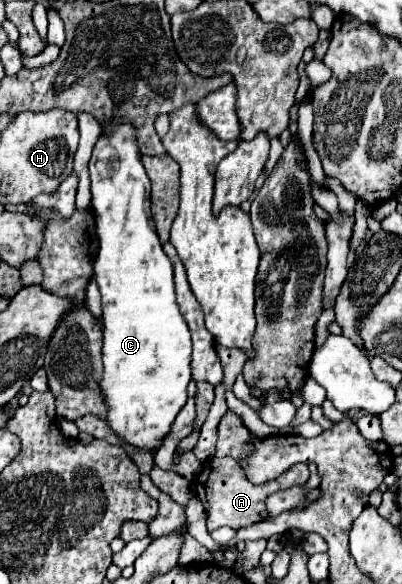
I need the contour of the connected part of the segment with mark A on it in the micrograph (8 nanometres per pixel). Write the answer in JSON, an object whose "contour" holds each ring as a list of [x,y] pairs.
{"contour":[[[211,458],[203,464],[203,470],[197,474],[193,488],[205,506],[209,532],[213,532],[221,526],[229,526],[229,528],[239,530],[239,528],[245,528],[249,524],[255,524],[255,522],[261,522],[267,518],[265,498],[271,492],[285,490],[285,488],[291,488],[295,484],[305,484],[307,478],[309,478],[307,464],[295,464],[289,470],[285,470],[281,476],[267,480],[265,484],[253,484],[247,480],[245,470],[237,462],[233,462],[233,458]]]}

